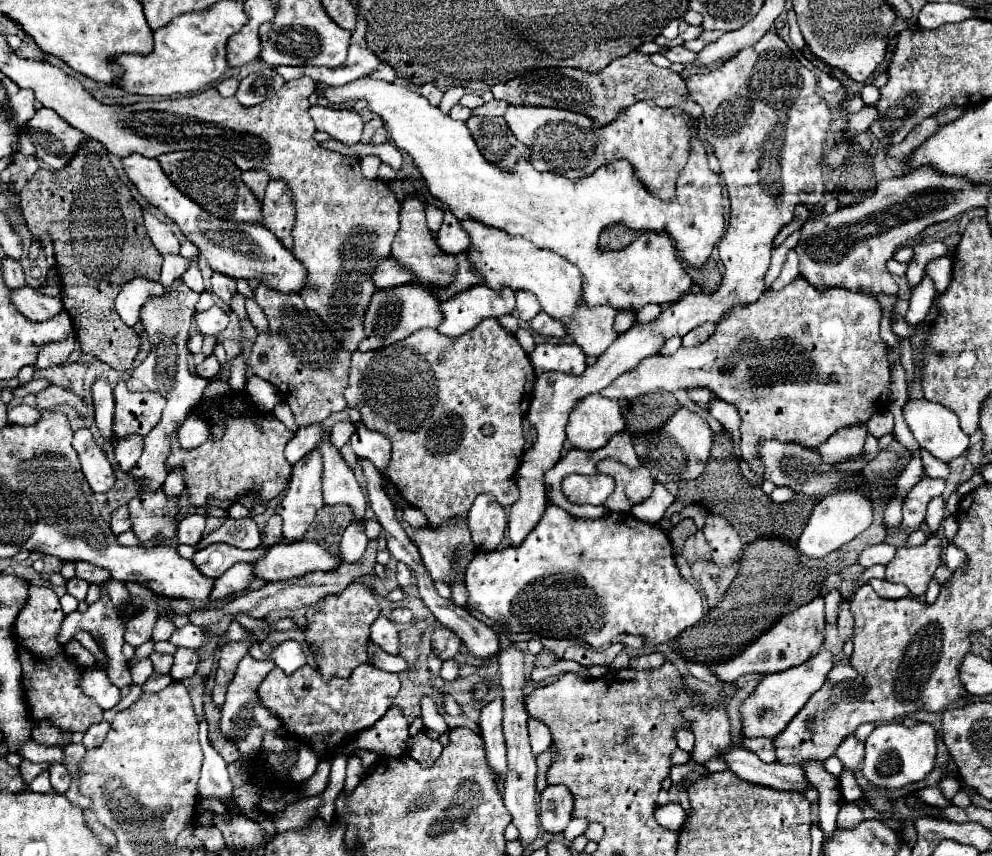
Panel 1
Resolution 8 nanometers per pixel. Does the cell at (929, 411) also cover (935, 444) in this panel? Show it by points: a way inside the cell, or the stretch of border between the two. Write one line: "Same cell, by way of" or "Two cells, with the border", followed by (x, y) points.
Same cell, by way of (937, 442)

